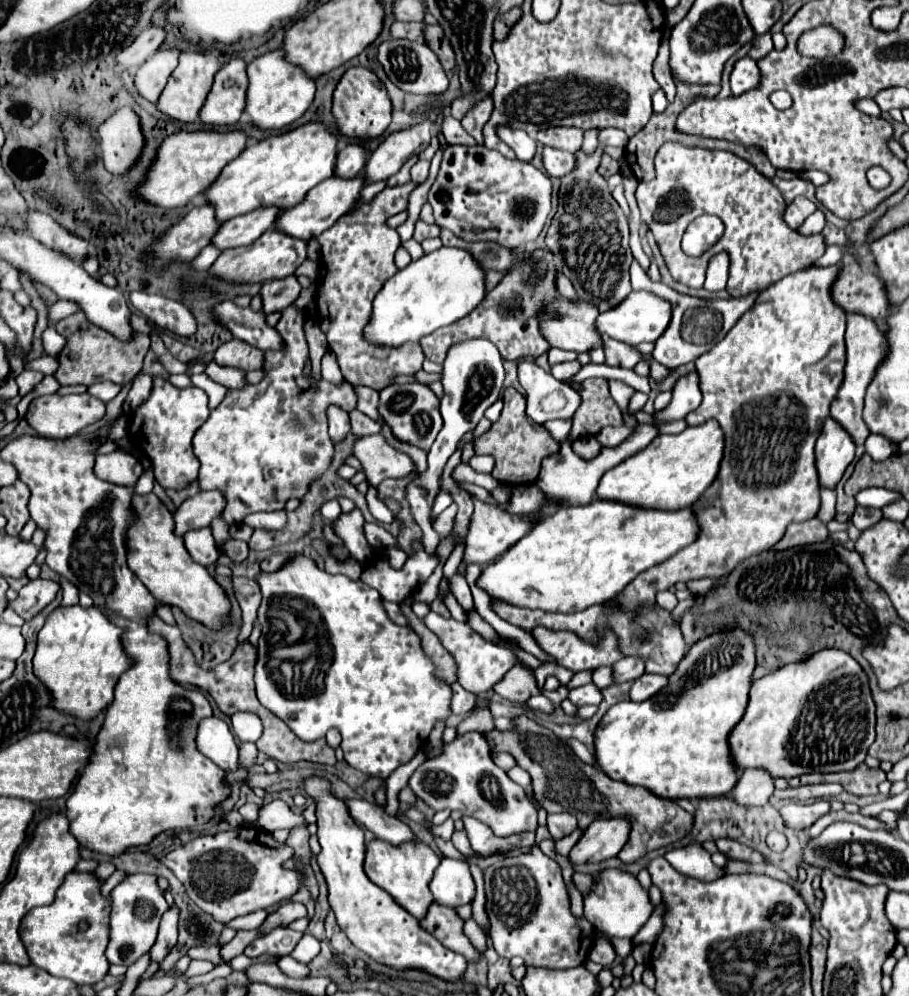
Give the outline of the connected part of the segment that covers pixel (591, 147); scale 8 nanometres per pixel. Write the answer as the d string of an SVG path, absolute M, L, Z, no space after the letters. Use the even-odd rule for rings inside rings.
M598 130L584 132L584 144L582 144L582 148L584 148L586 154L590 154L590 152L594 152L598 148Z

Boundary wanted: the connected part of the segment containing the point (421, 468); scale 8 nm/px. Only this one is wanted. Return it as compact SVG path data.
M382 421L382 434L385 436L387 442L392 447L400 450L400 452L408 454L410 458L412 458L416 465L416 472L422 473L427 469L427 453L416 446L412 446L410 444L396 440L384 421Z

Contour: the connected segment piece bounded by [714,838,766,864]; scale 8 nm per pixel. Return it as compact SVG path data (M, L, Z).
M720 838L720 840L716 840L714 844L716 844L716 848L718 848L722 854L730 854L728 860L736 860L736 862L744 860L744 862L752 862L752 864L756 864L756 862L766 862L762 854L758 854L756 850L744 846L744 844L740 844L740 842L736 842L736 840Z

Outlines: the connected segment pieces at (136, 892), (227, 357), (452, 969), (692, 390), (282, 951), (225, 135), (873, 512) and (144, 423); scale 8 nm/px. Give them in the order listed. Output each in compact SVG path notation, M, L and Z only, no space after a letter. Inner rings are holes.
M128 874L112 892L110 892L110 942L108 942L108 962L110 964L122 964L130 966L140 956L144 956L158 932L158 922L162 914L168 910L168 904L162 896L162 890L158 888L158 876L156 874Z
M230 340L230 342L222 344L214 354L214 362L218 362L220 366L238 368L244 372L262 368L262 358L264 358L262 350L252 348L240 340Z
M310 778L306 782L306 792L318 802L318 840L322 846L318 866L328 884L328 904L336 914L338 926L348 934L348 940L370 958L396 970L420 968L444 980L458 980L464 976L466 958L450 952L436 938L432 938L432 934L422 930L420 922L412 914L406 914L406 910L402 910L390 894L372 884L364 874L362 864L366 844L362 842L362 828L350 818L344 802L330 794L330 784L324 778Z
M690 372L688 376L682 376L674 390L672 390L672 402L664 412L656 412L654 416L658 420L678 420L684 418L688 412L698 408L702 402L702 394L696 384L696 372Z
M274 928L272 932L256 938L254 942L250 942L244 950L244 954L248 958L258 958L258 956L276 956L276 958L282 958L282 956L288 956L294 946L298 944L298 940L302 938L300 932L294 932L290 928Z
M240 130L234 132L178 132L164 140L158 150L156 162L148 172L146 182L140 186L140 198L162 206L162 208L180 208L186 206L194 196L206 192L212 182L220 176L222 168L234 160L246 148L246 134Z
M857 506L852 516L852 524L854 524L860 532L864 532L866 528L872 528L874 524L878 524L881 518L881 509L869 509Z
M152 378L150 396L134 410L128 424L128 438L138 446L154 464L154 478L162 488L184 490L198 478L200 462L192 452L192 438L210 416L208 396L200 388L176 388L166 378Z

